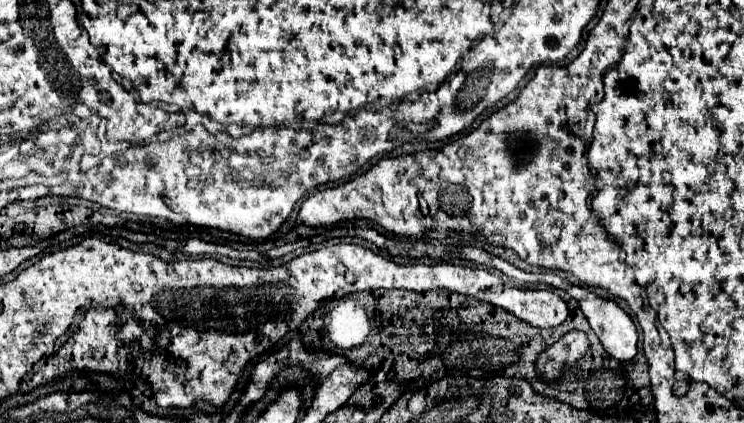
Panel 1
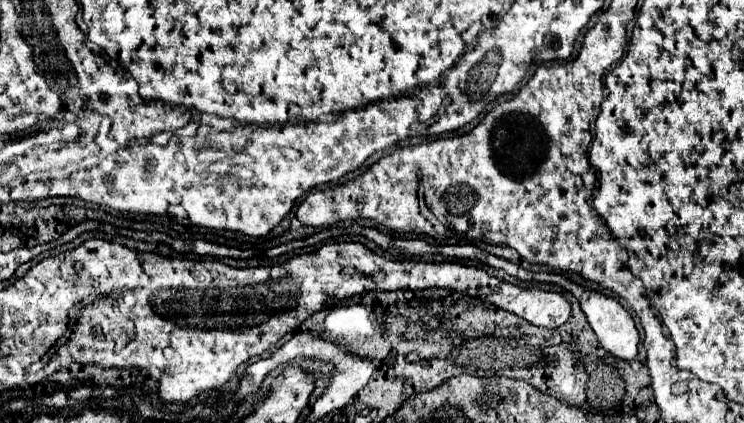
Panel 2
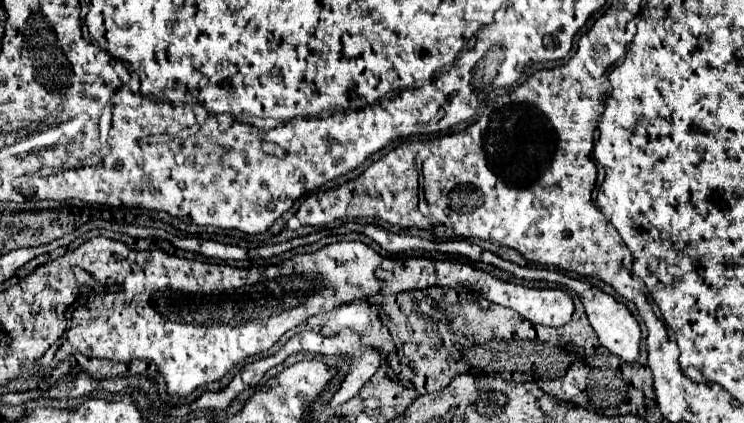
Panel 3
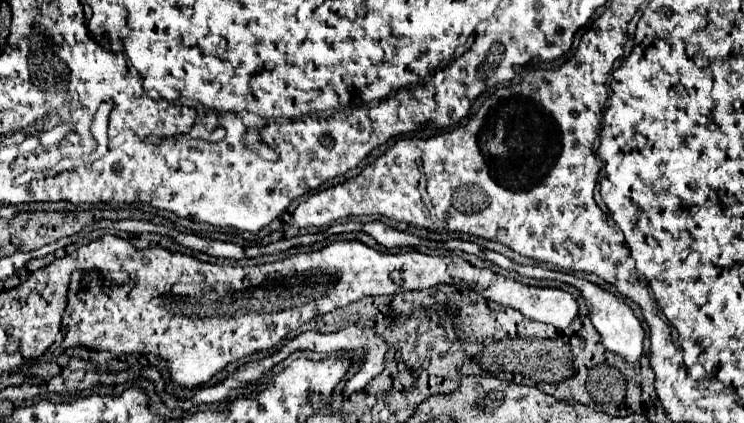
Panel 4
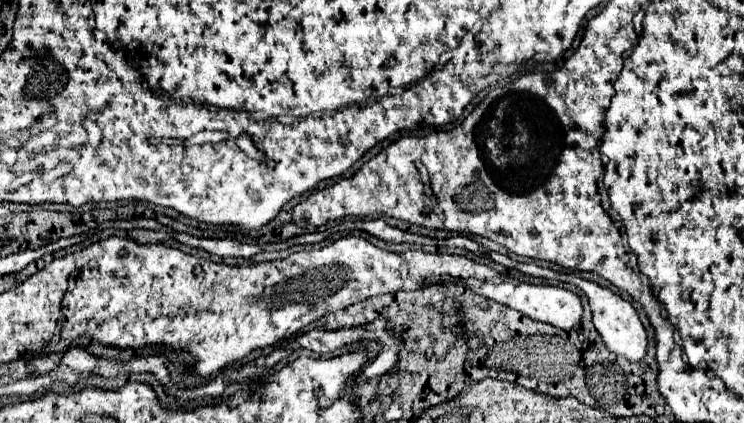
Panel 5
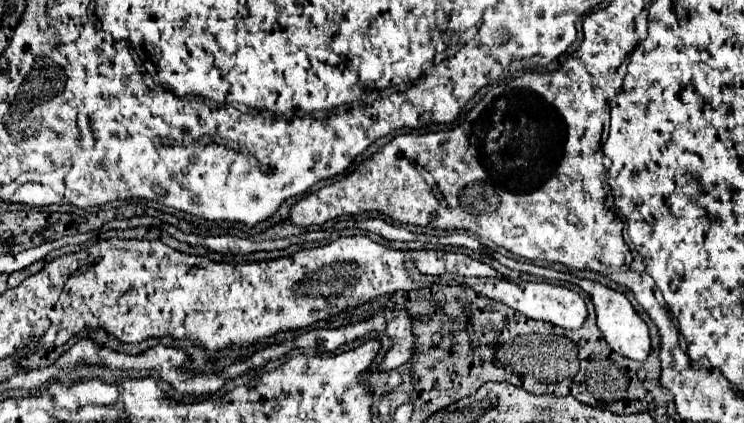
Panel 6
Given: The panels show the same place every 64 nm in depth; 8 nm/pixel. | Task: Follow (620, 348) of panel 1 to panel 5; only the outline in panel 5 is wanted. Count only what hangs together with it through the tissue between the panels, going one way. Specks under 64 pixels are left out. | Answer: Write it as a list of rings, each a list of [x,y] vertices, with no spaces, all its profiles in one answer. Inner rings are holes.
[[[490,252],[490,260],[494,260],[496,264],[502,264],[502,266],[506,266],[506,268],[516,268],[516,270],[520,270],[520,272],[526,274],[526,276],[536,276],[536,278],[546,278],[546,280],[560,280],[560,282],[570,282],[570,284],[578,286],[578,288],[586,294],[586,298],[588,298],[588,302],[590,302],[592,316],[594,316],[594,326],[596,326],[596,330],[600,332],[600,336],[602,336],[606,348],[608,348],[610,352],[614,352],[614,354],[620,354],[620,356],[628,358],[630,362],[642,360],[642,358],[646,356],[648,336],[646,336],[646,330],[644,330],[644,326],[642,326],[642,322],[640,322],[636,310],[632,308],[630,302],[622,300],[622,298],[620,298],[618,294],[614,294],[612,290],[602,288],[602,286],[598,286],[598,284],[594,284],[594,282],[588,282],[588,280],[584,280],[584,278],[578,278],[578,276],[574,276],[574,274],[556,272],[556,270],[542,268],[542,266],[536,266],[536,264],[520,264],[520,262],[514,262],[514,260],[508,258],[508,256],[498,254],[498,252]]]

